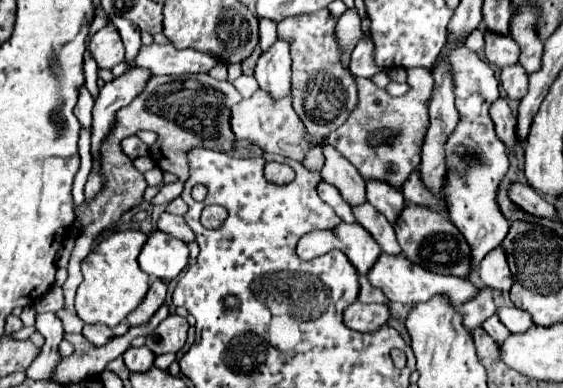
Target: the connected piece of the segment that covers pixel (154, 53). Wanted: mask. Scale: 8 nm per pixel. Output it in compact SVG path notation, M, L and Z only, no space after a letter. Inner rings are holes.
M149 45L141 47L135 57L135 65L149 69L153 75L183 75L183 73L207 73L217 63L217 57L195 49L175 49L173 45Z

